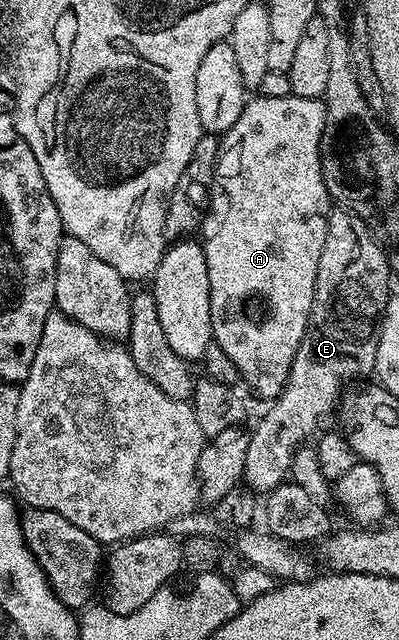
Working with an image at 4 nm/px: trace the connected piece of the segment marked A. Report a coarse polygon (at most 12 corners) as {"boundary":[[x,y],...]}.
{"boundary":[[322,99],[247,102],[201,228],[212,341],[278,398],[332,200]]}

